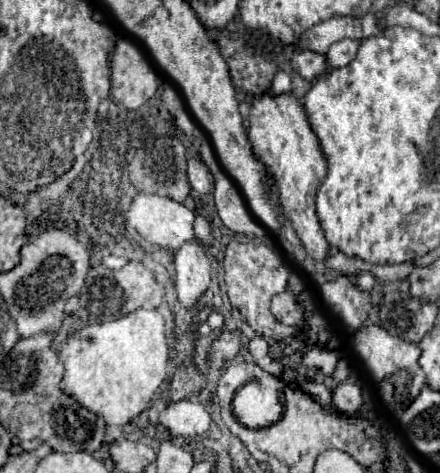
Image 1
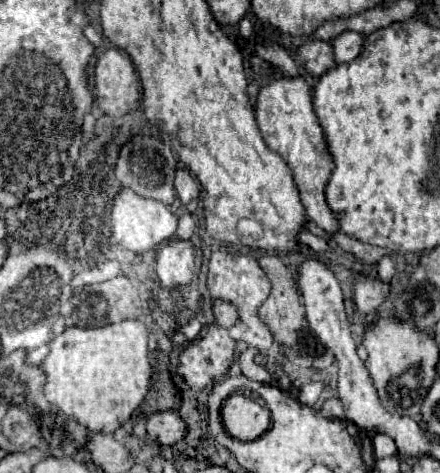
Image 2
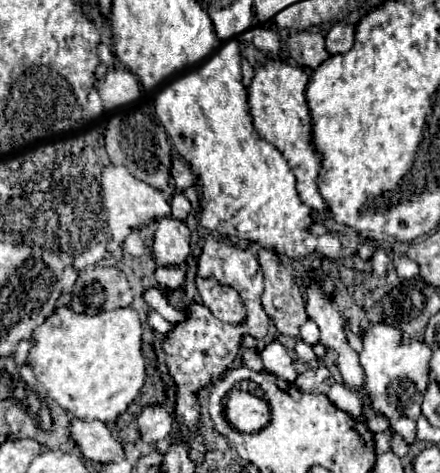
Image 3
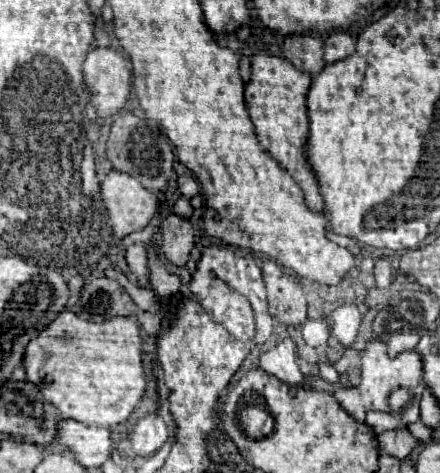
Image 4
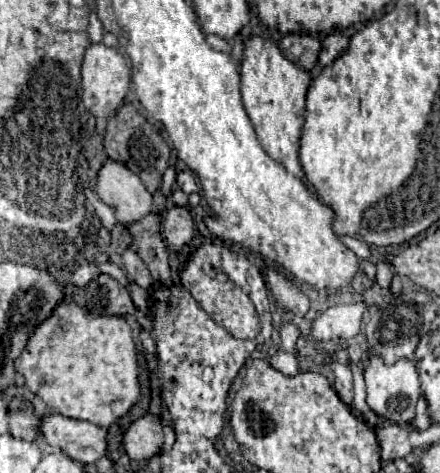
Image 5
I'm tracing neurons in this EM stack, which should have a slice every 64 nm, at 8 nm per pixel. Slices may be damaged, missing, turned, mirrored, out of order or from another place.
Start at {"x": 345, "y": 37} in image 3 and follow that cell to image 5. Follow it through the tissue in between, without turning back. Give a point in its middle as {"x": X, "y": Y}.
{"x": 334, "y": 44}

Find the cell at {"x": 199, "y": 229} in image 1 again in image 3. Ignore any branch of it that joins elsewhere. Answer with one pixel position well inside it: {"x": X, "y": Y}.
{"x": 180, "y": 205}

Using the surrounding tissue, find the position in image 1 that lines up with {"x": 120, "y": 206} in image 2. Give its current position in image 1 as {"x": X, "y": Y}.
{"x": 133, "y": 197}

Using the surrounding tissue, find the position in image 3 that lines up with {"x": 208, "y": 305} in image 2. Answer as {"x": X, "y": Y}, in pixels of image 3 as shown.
{"x": 204, "y": 297}

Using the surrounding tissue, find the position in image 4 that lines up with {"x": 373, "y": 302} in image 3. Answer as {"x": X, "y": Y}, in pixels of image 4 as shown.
{"x": 375, "y": 308}

